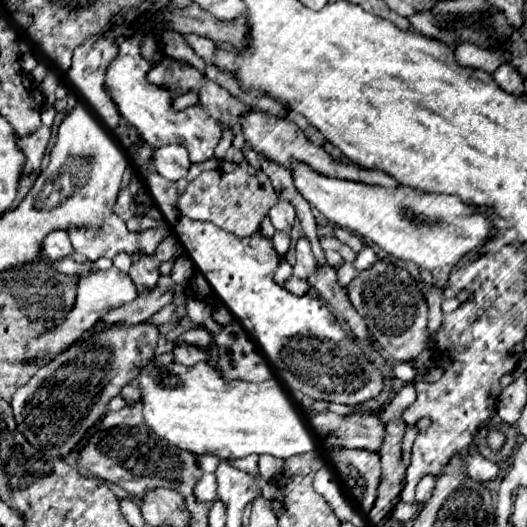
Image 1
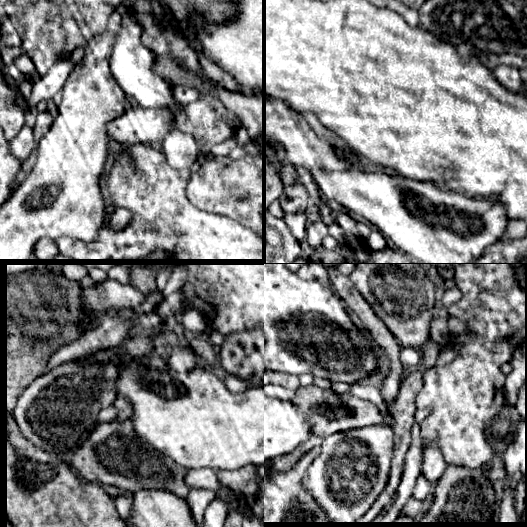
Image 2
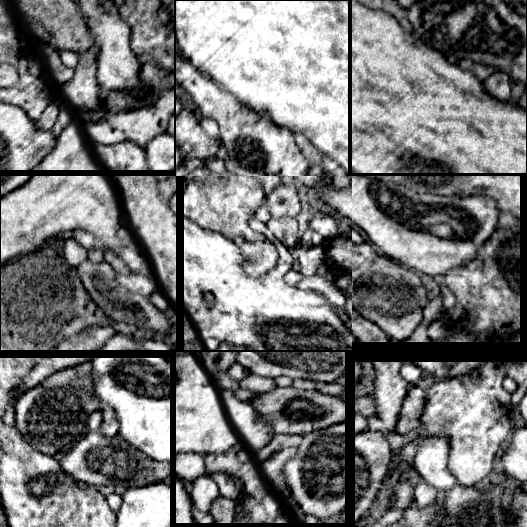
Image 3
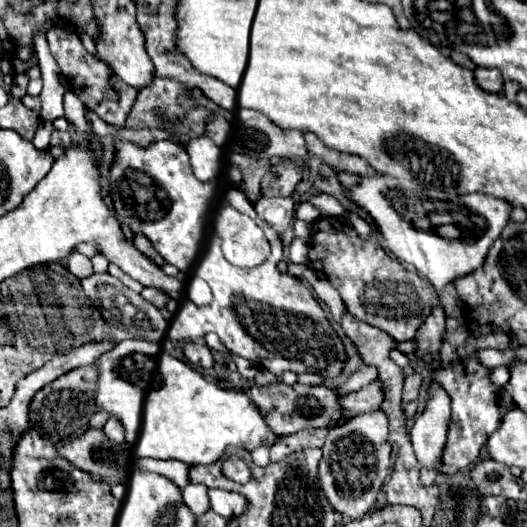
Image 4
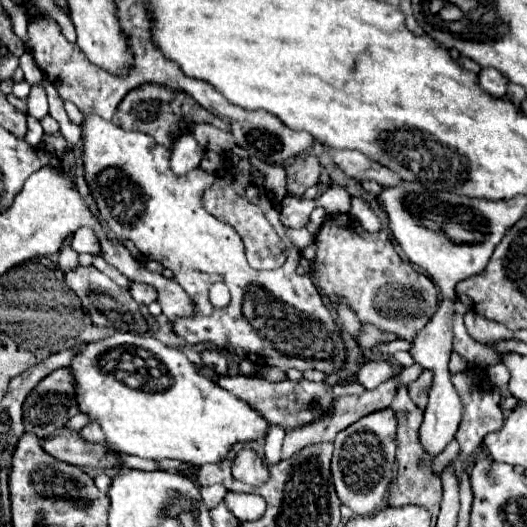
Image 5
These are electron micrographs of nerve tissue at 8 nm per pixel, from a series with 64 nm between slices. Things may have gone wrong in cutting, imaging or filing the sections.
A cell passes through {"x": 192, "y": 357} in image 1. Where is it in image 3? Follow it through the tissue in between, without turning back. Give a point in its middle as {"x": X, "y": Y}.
{"x": 100, "y": 281}

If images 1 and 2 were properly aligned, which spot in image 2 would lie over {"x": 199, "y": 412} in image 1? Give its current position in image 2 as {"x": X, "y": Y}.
{"x": 194, "y": 421}

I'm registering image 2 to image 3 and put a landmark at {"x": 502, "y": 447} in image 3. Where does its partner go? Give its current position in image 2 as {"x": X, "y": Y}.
{"x": 495, "y": 432}

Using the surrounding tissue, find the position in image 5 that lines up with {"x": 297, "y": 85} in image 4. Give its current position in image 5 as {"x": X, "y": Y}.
{"x": 308, "y": 87}

